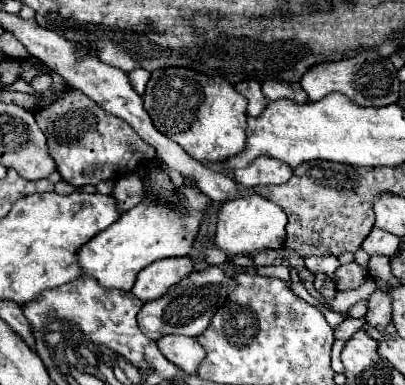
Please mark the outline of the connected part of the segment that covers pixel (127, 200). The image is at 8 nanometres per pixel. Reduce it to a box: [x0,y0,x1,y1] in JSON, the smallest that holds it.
[112,174,144,212]

